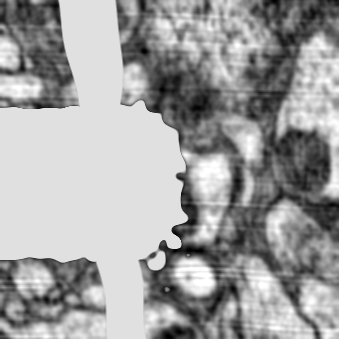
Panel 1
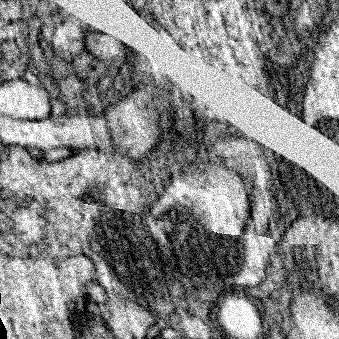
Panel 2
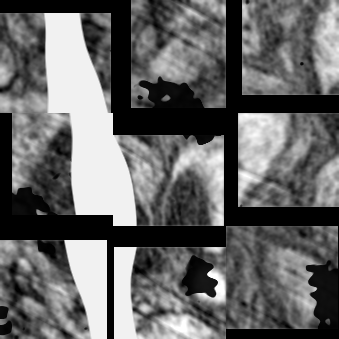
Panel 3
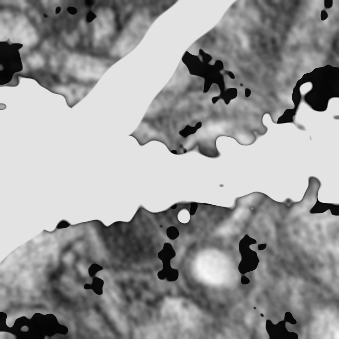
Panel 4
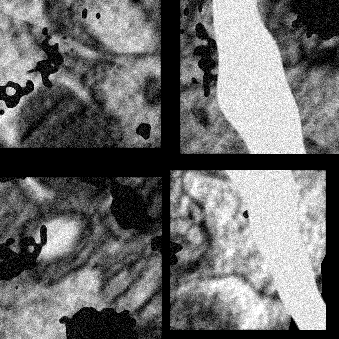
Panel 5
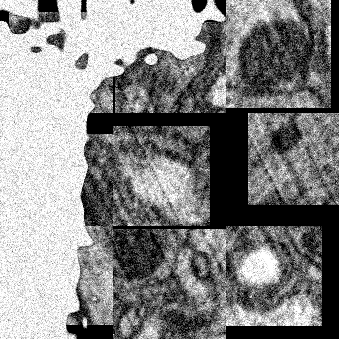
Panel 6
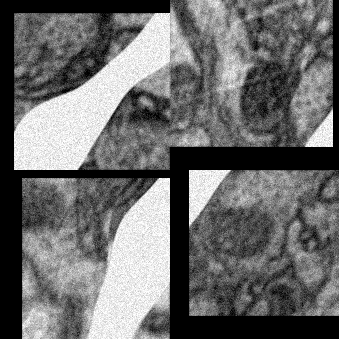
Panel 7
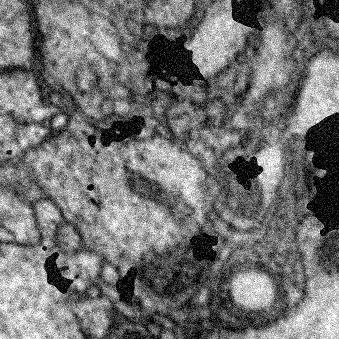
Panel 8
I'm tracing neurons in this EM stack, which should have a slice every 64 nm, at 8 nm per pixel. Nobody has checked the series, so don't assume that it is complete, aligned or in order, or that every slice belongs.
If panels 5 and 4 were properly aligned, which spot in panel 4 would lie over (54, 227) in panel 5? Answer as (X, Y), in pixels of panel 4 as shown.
(216, 257)

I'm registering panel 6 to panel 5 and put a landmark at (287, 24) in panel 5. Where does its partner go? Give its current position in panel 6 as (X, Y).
(164, 101)

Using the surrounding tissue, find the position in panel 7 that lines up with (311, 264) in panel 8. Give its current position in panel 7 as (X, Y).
(71, 211)

